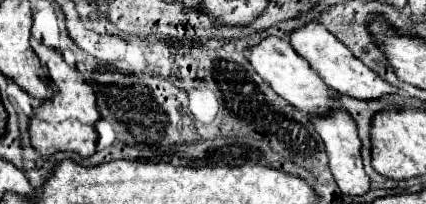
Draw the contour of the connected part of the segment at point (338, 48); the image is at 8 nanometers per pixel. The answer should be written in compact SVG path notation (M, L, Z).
M319 21L307 23L305 27L293 31L289 35L289 41L293 45L293 49L297 53L301 53L303 59L309 61L311 69L315 69L329 87L333 87L335 91L339 91L341 95L347 97L355 97L359 101L373 101L373 99L381 99L387 95L395 95L399 93L397 87L389 85L385 79L381 79L375 71L371 71L367 65L363 65L347 47L343 47Z

